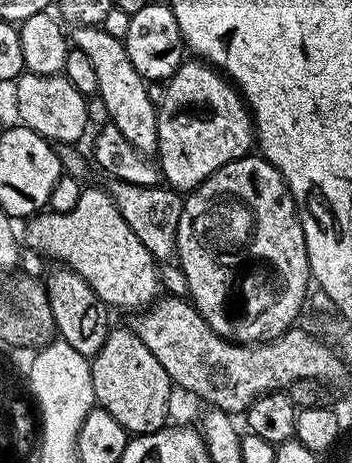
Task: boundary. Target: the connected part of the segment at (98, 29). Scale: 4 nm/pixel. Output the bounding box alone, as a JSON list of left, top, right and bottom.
[72,26,158,155]

